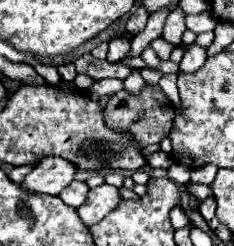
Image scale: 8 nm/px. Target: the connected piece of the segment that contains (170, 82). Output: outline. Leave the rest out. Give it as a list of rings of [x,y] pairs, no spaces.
[[[163,75],[159,81],[159,87],[167,95],[167,99],[173,105],[179,105],[179,93],[177,93],[177,75]]]

